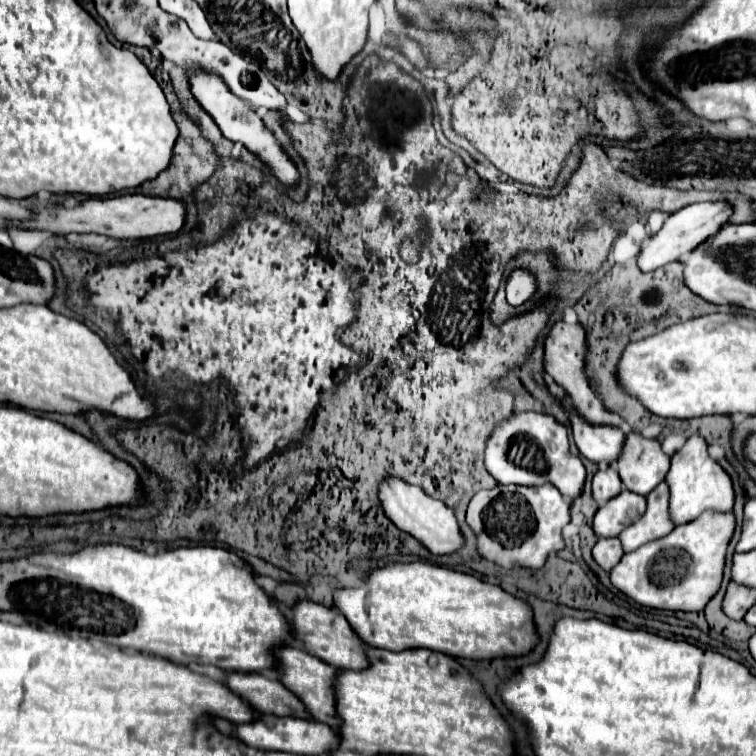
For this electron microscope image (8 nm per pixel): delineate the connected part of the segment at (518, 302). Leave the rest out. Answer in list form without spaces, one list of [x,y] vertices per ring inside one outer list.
[[[514,268],[506,280],[506,300],[512,306],[522,306],[538,290],[536,276],[528,268]]]

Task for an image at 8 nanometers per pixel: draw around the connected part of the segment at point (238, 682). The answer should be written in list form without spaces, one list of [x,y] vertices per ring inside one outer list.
[[[232,674],[226,682],[236,694],[240,694],[254,710],[260,714],[276,714],[276,716],[298,716],[308,718],[310,714],[302,708],[298,696],[290,696],[282,684],[278,684],[276,676],[270,674]]]

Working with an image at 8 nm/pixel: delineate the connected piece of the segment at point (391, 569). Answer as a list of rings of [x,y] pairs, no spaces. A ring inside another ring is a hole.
[[[396,562],[374,570],[362,588],[336,590],[334,600],[352,630],[374,648],[394,652],[428,648],[454,658],[494,660],[524,656],[538,644],[532,608],[526,600],[444,566]]]

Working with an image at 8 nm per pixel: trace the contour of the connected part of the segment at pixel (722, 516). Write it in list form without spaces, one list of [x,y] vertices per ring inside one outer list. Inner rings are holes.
[[[704,512],[702,516],[698,516],[698,520],[676,526],[668,536],[648,542],[630,554],[624,554],[618,566],[614,566],[614,570],[610,572],[610,580],[618,590],[622,590],[626,596],[630,596],[642,606],[660,610],[700,612],[720,590],[726,548],[732,540],[734,528],[734,512]],[[666,548],[678,548],[678,552],[686,552],[686,556],[690,556],[690,572],[686,572],[686,576],[682,576],[678,584],[654,584],[654,580],[650,580],[650,560],[654,560],[658,552],[666,552]]]

